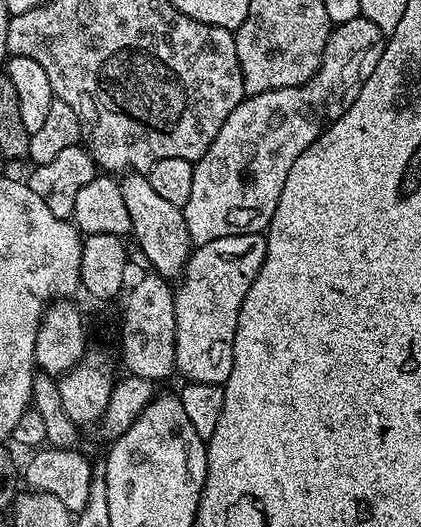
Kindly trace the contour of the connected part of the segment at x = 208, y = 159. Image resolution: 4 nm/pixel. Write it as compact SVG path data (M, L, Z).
M362 16L350 19L350 23L342 23L333 28L324 48L322 63L309 81L302 83L298 87L282 87L274 91L253 93L245 96L244 100L238 103L238 107L234 107L234 111L230 111L230 119L226 119L226 123L222 123L218 135L214 135L214 143L210 143L207 151L194 164L194 184L192 184L190 190L190 199L184 209L184 217L188 221L188 234L193 246L214 243L214 239L226 239L230 235L264 233L267 230L270 219L278 207L278 199L282 195L282 187L286 187L286 175L290 175L290 167L294 167L294 159L298 159L298 155L302 155L302 151L306 151L306 147L310 147L310 143L314 143L314 139L318 139L318 135L322 135L324 129L335 123L350 107L350 103L354 103L354 99L358 99L358 91L362 91L362 83L366 83L366 79L370 79L370 71L374 71L374 67L378 67L378 59L382 59L385 40L386 34L380 30L378 23L370 23L370 19Z

